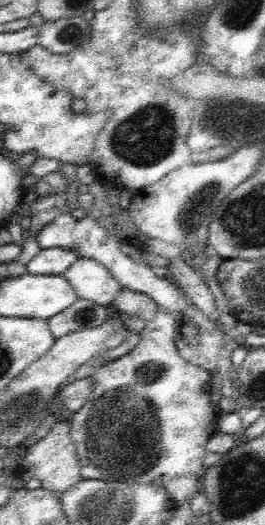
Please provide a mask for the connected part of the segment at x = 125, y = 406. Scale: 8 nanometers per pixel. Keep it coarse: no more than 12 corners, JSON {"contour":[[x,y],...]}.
{"contour":[[158,308],[69,415],[83,479],[201,477],[221,412]]}

